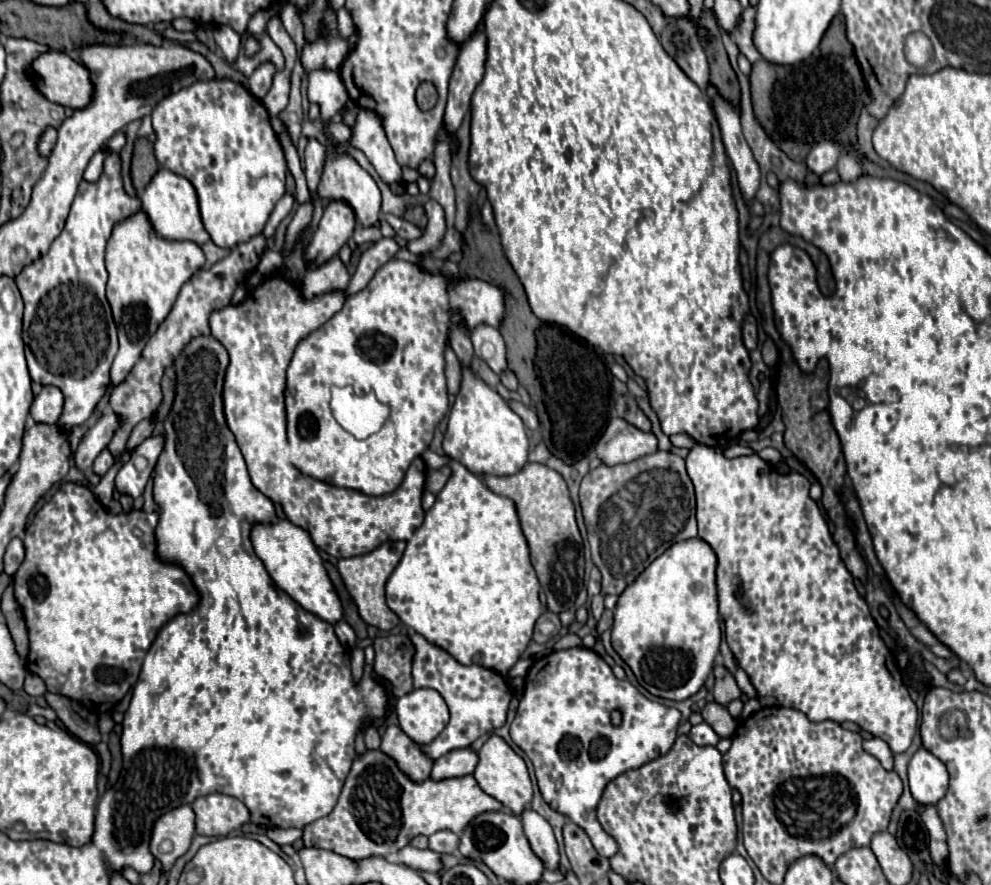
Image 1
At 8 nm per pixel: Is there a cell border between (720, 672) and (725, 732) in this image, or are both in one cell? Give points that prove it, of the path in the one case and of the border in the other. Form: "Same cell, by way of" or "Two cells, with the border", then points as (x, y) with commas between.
Two cells, with the border (711, 699), (717, 702), (717, 704), (721, 704), (721, 706), (727, 707)

